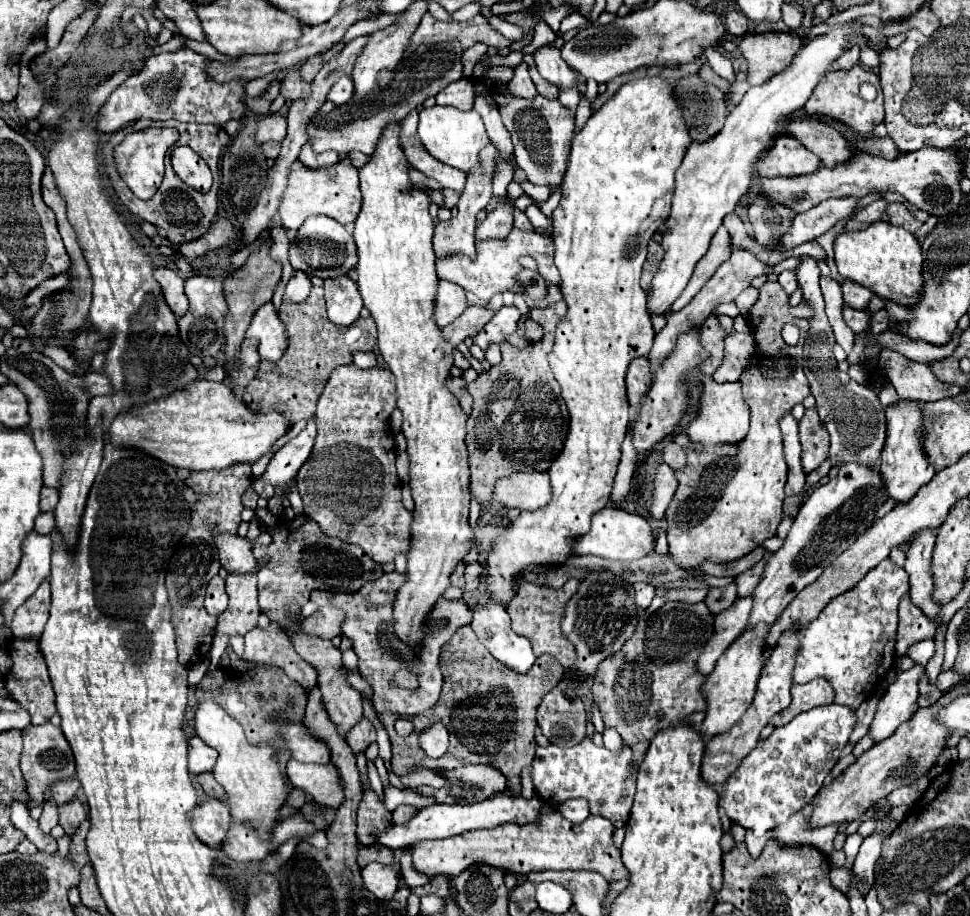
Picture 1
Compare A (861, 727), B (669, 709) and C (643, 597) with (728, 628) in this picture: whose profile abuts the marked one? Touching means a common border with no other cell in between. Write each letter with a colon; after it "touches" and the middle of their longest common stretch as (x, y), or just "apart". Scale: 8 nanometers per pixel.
A: apart
B: touches (696, 663)
C: apart

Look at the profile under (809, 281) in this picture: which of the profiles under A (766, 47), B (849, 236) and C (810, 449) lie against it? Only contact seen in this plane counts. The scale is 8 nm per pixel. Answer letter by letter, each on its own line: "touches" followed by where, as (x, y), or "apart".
A: apart
B: apart
C: touches (826, 429)

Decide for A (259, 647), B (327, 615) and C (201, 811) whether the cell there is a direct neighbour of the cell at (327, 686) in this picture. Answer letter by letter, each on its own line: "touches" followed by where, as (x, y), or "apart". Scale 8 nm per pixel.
A: touches (304, 659)
B: touches (314, 635)
C: apart

